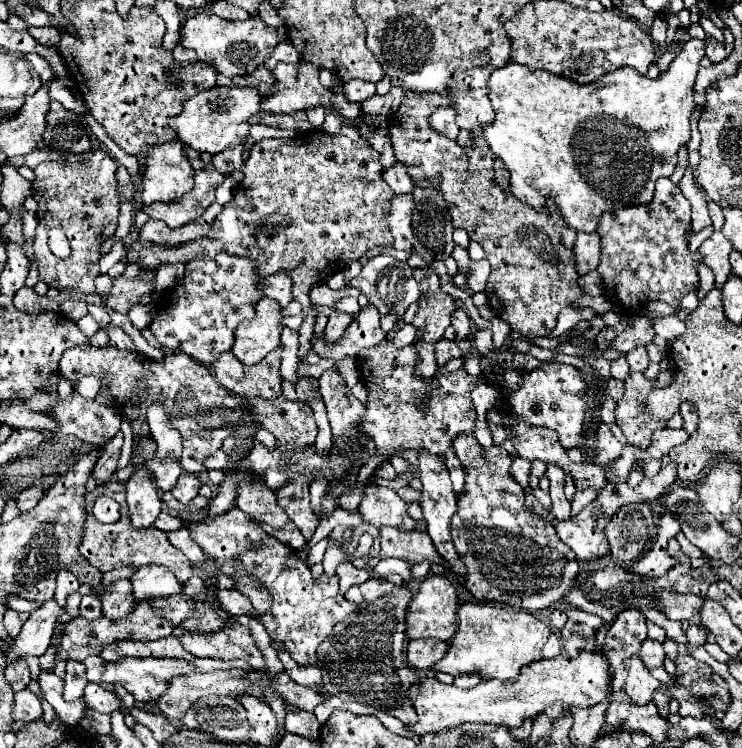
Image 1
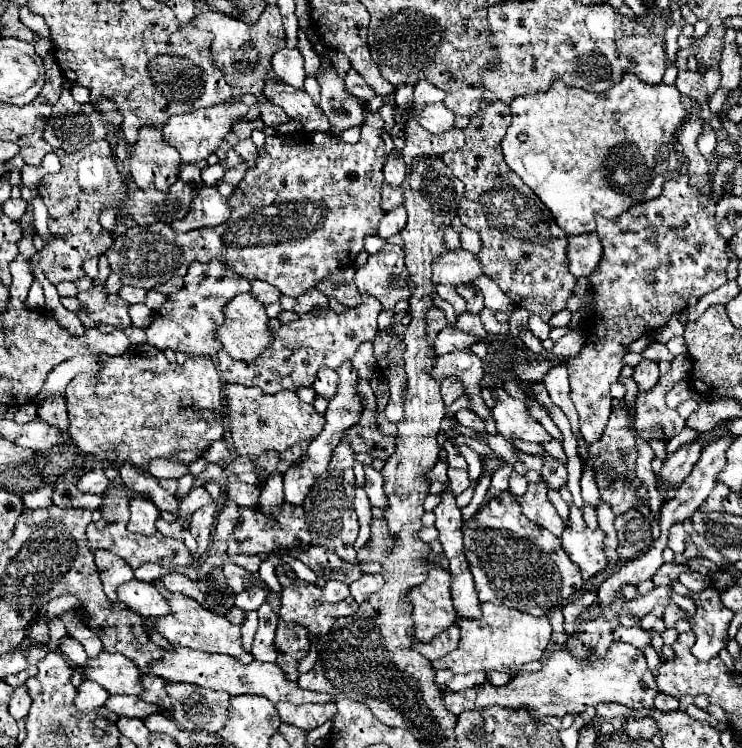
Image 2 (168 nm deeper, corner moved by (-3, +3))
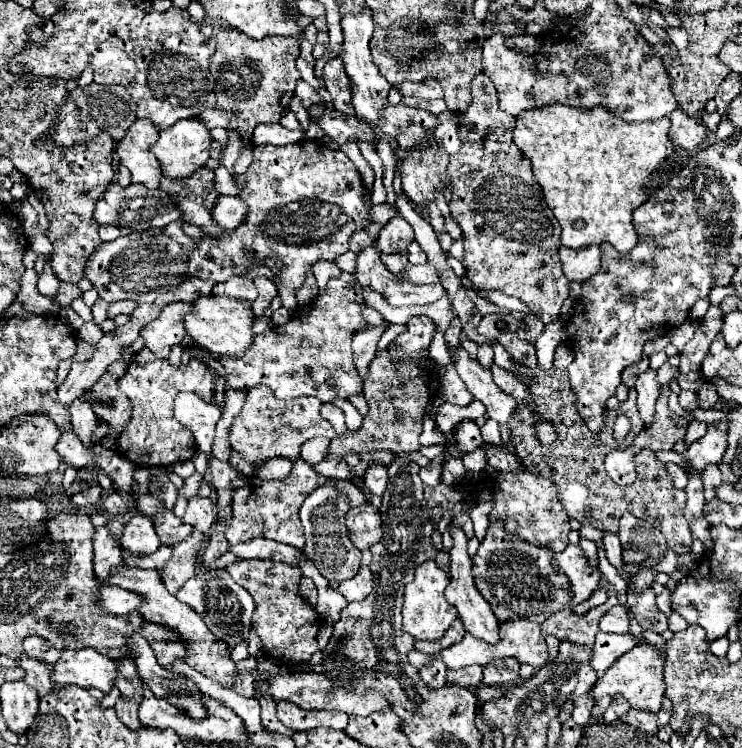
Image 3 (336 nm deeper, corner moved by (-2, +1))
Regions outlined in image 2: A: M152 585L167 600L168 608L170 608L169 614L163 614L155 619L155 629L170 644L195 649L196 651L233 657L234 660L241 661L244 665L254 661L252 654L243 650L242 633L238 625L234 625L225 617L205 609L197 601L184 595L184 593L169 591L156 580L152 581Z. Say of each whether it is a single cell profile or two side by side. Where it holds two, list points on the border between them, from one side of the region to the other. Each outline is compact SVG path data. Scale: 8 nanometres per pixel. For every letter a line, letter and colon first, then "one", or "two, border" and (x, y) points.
A: one

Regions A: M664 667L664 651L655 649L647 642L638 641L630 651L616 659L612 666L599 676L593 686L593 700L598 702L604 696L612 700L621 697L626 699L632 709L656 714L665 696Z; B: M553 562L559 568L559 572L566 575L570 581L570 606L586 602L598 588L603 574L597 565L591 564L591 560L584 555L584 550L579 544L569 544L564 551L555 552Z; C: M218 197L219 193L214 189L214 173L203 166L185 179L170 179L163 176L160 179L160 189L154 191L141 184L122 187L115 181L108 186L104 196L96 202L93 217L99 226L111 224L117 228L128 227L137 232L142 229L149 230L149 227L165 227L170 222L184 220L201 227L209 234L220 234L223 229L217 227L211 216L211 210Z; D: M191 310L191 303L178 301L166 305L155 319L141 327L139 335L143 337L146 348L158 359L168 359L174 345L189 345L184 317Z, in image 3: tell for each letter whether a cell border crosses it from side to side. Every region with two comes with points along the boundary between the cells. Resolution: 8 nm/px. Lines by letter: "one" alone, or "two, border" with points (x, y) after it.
A: one
B: one
C: two, border (160, 189), (178, 207), (182, 219)
D: one

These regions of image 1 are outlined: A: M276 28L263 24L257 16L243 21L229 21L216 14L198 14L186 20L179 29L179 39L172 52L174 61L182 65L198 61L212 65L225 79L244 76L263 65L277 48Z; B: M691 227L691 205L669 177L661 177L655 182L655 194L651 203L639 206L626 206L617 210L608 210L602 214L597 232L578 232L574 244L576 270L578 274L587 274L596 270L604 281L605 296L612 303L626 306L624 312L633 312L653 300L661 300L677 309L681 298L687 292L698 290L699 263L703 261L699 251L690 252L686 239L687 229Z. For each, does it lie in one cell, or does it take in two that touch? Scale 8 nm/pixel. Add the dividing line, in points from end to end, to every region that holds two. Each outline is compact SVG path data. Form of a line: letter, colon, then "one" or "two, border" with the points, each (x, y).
A: two, border (177, 45), (193, 49), (199, 60)
B: two, border (597, 232), (600, 238), (601, 255), (595, 267), (596, 269)

